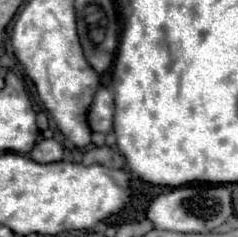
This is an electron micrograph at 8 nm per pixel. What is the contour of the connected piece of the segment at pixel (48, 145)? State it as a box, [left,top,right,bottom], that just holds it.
[31,139,63,163]

